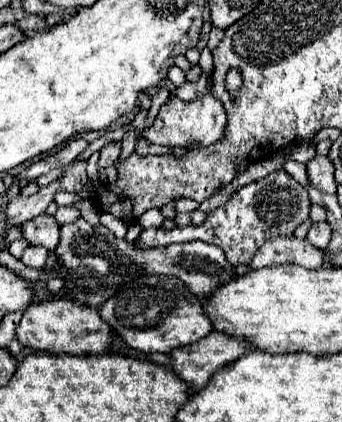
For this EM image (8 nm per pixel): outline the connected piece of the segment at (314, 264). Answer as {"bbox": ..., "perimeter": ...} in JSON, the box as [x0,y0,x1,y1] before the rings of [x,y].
{"bbox":[250,238,324,270],"perimeter":[[[274,238],[268,240],[250,262],[250,268],[280,266],[280,264],[298,264],[302,268],[314,270],[324,264],[324,250],[312,246],[308,240],[300,238]]]}

